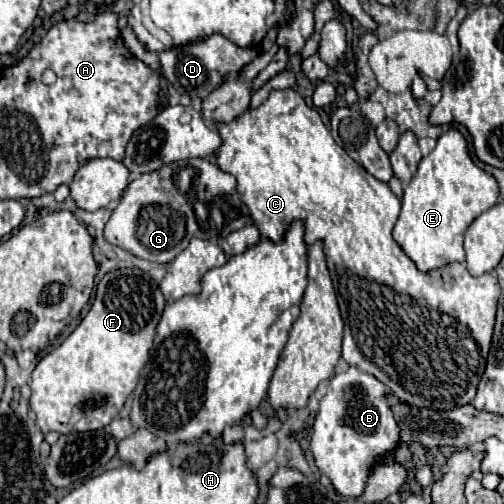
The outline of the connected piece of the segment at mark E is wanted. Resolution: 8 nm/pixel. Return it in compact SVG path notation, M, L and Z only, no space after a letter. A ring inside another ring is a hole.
M448 129L438 137L432 153L420 161L418 171L404 189L394 239L424 273L454 261L464 261L462 239L466 229L480 213L496 205L498 199L500 189L496 179L472 161L464 135L458 129Z

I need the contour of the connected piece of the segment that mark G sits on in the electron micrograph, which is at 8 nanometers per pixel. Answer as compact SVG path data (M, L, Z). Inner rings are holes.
M196 157L168 163L130 181L104 227L104 239L140 259L164 265L184 251L192 237L220 243L228 233L242 229L248 223L252 223L252 219L246 205L238 197L236 179L224 173L214 161ZM184 167L194 169L194 179L188 191L182 191L176 181L178 169Z

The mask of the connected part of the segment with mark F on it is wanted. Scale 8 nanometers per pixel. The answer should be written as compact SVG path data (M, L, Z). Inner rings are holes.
M130 267L130 269L114 269L106 273L98 287L96 297L90 305L88 315L78 323L78 327L62 341L60 347L50 351L32 371L32 397L30 409L36 413L36 423L42 433L58 431L94 431L106 427L114 417L118 417L124 407L128 395L134 391L138 383L138 375L150 357L150 347L156 335L156 325L164 311L164 297L158 283L150 277L148 271Z

